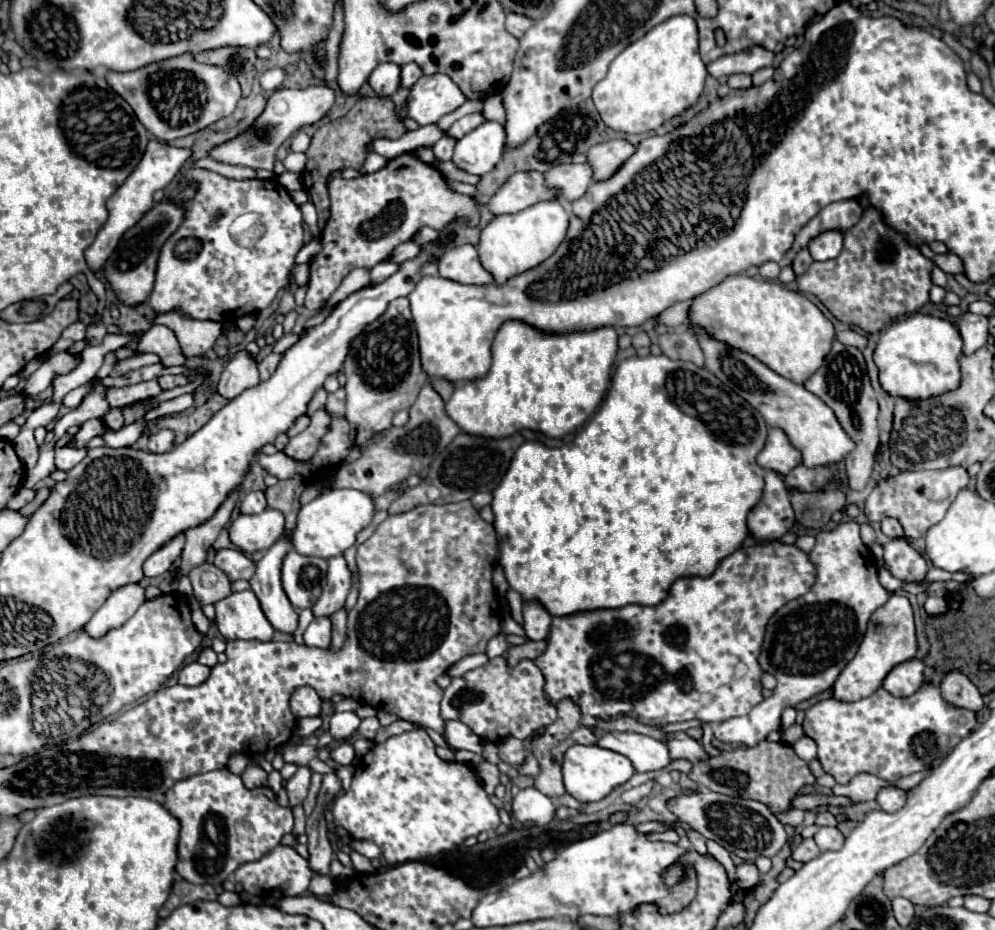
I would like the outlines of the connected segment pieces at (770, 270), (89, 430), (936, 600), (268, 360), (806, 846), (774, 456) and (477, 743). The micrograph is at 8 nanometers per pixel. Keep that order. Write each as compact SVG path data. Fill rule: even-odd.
M767 261L763 265L759 265L759 275L765 279L777 279L779 275L779 265L775 261Z
M91 419L83 423L81 429L75 433L75 443L71 447L85 447L85 443L93 439L97 433L101 433L101 429L103 429L103 423L99 419Z
M928 597L924 609L929 615L942 614L949 609L947 599L942 597Z
M269 353L263 361L259 361L259 375L261 375L261 381L267 381L267 379L275 373L275 369L277 369L281 357L283 357L283 353Z
M803 839L799 845L797 845L797 849L793 851L793 859L795 861L811 861L811 859L815 859L817 855L819 855L821 851L819 851L819 847L815 845L815 841L813 839Z
M769 429L765 449L757 455L757 463L763 469L771 469L779 475L787 475L791 469L801 465L801 453L795 447L791 447L783 431Z
M447 721L445 741L455 749L465 749L465 751L473 751L473 753L483 751L483 741L461 721Z

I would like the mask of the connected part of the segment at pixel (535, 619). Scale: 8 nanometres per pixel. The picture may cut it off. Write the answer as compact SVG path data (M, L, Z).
M539 601L523 603L523 629L527 639L533 639L533 641L547 639L549 625L551 625L551 615Z

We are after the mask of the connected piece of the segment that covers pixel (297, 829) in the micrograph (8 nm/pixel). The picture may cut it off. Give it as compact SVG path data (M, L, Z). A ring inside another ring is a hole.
M301 805L292 808L292 813L294 816L294 827L292 833L297 837L299 835L305 834L306 832L306 815L304 809Z

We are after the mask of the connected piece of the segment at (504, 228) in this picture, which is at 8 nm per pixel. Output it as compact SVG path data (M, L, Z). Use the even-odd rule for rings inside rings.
M539 201L519 213L513 215L497 215L491 223L481 231L481 241L477 245L481 263L491 275L495 283L505 283L507 279L537 267L543 259L555 253L555 247L565 239L569 225L569 211L557 201Z

